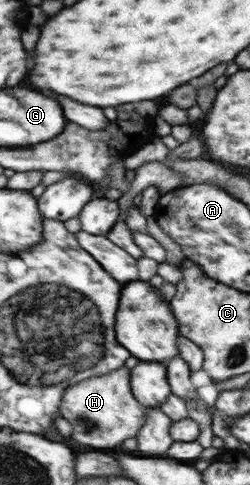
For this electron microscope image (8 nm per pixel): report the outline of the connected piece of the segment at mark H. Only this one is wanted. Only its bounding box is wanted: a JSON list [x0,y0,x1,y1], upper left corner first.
[61,367,148,449]

